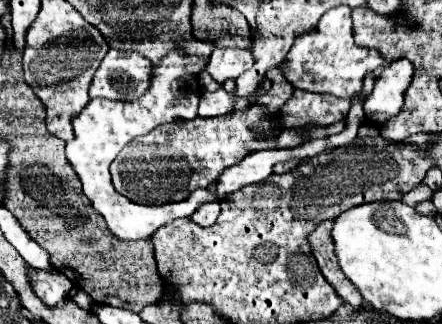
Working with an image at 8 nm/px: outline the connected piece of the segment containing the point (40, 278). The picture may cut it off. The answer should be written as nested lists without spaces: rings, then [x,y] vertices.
[[[30,269],[28,273],[30,283],[34,287],[34,293],[48,305],[54,307],[60,299],[64,299],[70,289],[72,289],[72,281],[68,281],[68,277],[64,277],[62,273],[56,271],[40,271],[40,269]]]

